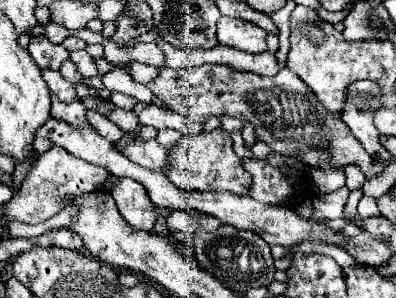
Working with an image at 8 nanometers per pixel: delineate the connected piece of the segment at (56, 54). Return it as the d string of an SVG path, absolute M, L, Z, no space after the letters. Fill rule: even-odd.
M32 37L28 51L40 69L58 71L62 61L68 59L68 51L62 45L50 43L46 37Z

